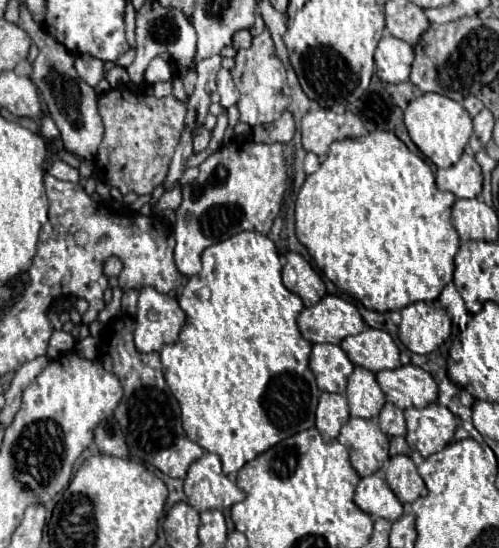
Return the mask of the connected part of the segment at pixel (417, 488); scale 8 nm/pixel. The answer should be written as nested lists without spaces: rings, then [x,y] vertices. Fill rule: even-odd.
[[[407,455],[389,457],[383,463],[383,471],[385,481],[401,503],[413,503],[417,497],[427,493],[427,487],[419,477],[417,467]]]

